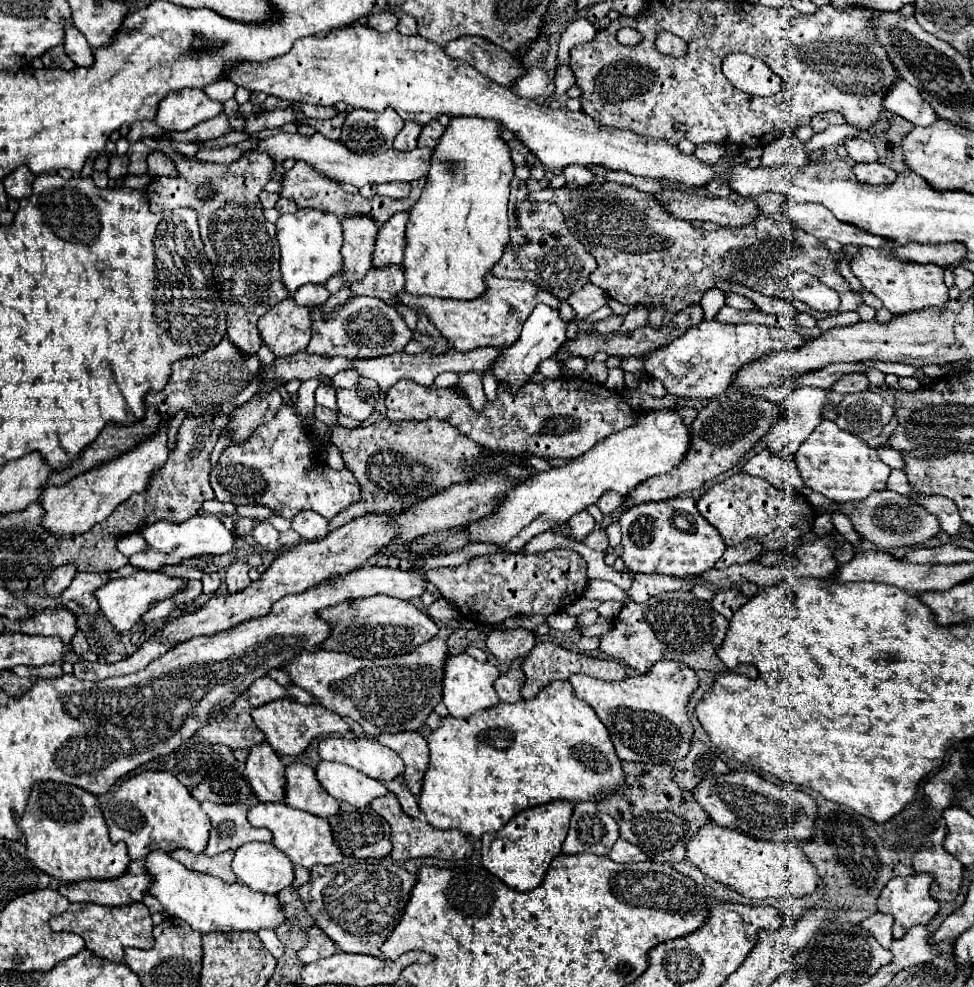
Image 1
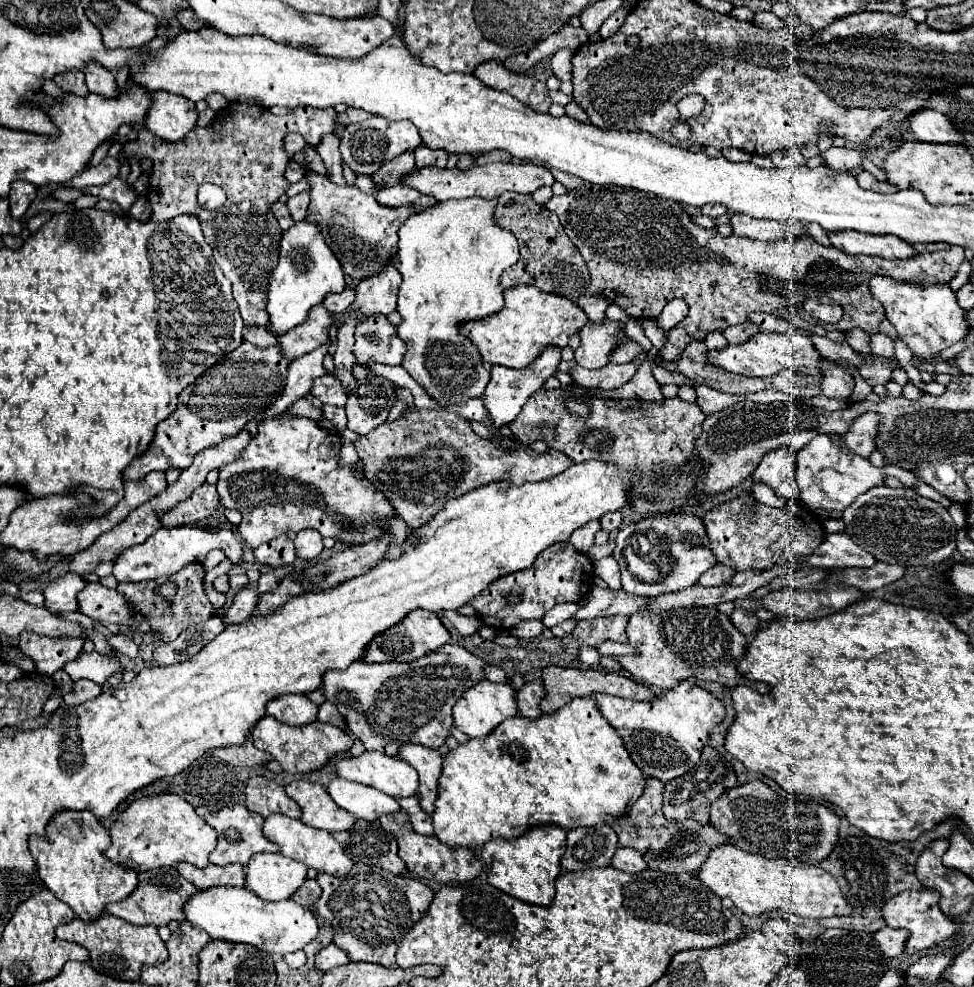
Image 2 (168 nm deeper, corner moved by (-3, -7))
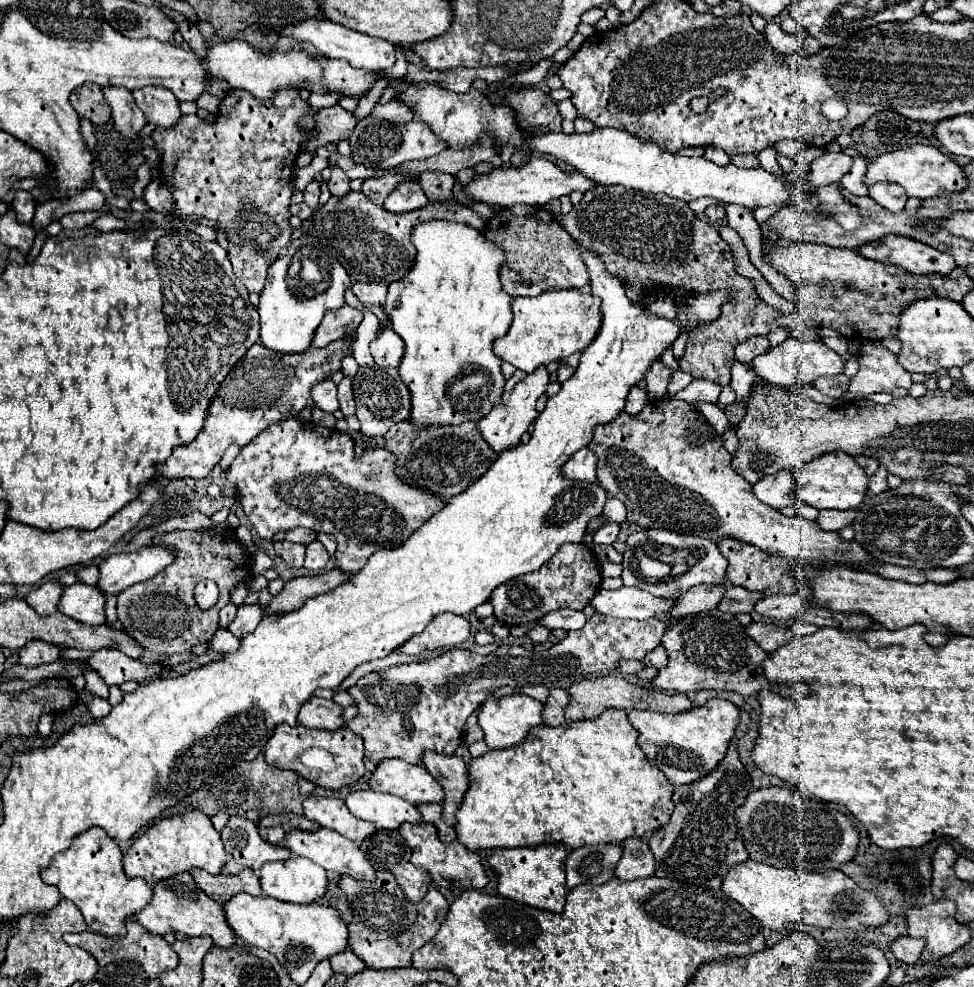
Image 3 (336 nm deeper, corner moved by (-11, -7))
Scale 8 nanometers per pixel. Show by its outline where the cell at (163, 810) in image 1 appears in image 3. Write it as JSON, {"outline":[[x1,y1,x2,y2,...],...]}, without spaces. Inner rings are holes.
{"outline":[[187,809,179,815,151,823,143,835,135,837,123,857,123,869,127,877,143,877,147,883,157,883,159,879,167,879,195,867,205,869,211,875,219,875,225,861,227,851,211,819,199,809]]}

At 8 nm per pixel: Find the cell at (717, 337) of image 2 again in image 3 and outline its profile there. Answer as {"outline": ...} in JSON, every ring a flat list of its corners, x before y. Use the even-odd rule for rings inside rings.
{"outline":[[737,359,731,361,731,387,737,391,737,401,745,403,755,377,757,375,745,363,741,365,741,363,737,363]]}

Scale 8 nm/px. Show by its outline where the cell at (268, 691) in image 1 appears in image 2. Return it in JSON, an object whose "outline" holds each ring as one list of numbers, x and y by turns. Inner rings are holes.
{"outline":[[283,695,283,699,275,699,275,703,267,705,267,715,289,725,313,723,317,721,317,711,319,705,309,701,305,695]]}

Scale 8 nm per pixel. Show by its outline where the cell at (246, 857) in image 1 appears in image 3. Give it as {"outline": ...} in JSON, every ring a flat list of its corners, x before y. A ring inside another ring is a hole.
{"outline":[[291,855,285,861,265,863,259,869,263,895,289,901,289,903,311,903,325,893,327,873,309,859]]}

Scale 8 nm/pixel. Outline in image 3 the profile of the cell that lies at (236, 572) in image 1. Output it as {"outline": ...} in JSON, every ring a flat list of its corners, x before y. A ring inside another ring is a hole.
{"outline":[[259,603,241,605,241,607,237,609,237,617,229,623,227,629,229,629,235,637,241,639,245,633,251,633,251,631,259,625,261,617,263,617,263,609,261,609]]}

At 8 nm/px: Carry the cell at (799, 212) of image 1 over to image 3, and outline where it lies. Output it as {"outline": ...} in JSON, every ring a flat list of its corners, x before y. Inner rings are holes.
{"outline":[[885,235,885,239,865,243,863,247,859,247,859,253,875,261,895,263,911,273,947,275,955,267,955,259,951,255,903,235]]}

